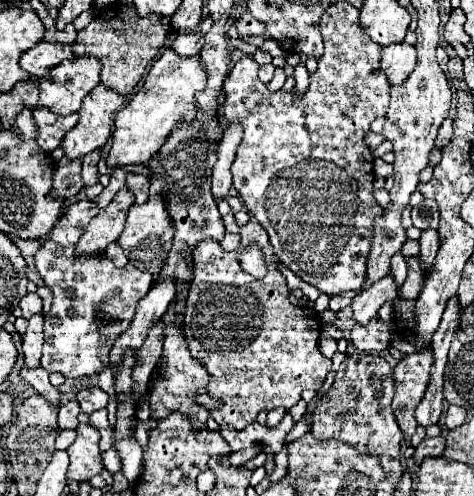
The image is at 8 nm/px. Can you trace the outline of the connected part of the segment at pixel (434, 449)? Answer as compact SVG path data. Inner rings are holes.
M427 438L427 440L423 440L423 444L419 444L415 448L415 454L413 454L415 464L420 465L427 456L441 456L443 446L445 446L445 440L441 440L441 438Z

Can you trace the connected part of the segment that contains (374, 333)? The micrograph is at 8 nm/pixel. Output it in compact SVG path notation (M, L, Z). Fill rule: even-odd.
M373 318L367 326L355 324L351 330L351 342L355 344L355 348L367 350L367 352L387 350L391 344L391 338L393 336L389 332L389 326L381 318Z

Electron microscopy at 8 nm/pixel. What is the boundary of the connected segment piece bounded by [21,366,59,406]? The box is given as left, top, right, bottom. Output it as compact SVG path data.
M37 366L37 368L21 368L21 378L25 380L25 382L29 382L43 398L47 398L51 404L55 404L55 406L59 406L59 392L57 392L57 388L55 386L51 386L51 382L49 382L49 372L47 370L43 370L41 366Z

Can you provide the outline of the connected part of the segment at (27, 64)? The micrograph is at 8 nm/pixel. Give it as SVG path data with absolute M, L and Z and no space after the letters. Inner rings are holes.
M39 42L21 56L21 68L33 76L49 78L49 68L57 66L63 60L73 58L69 44L59 42Z

